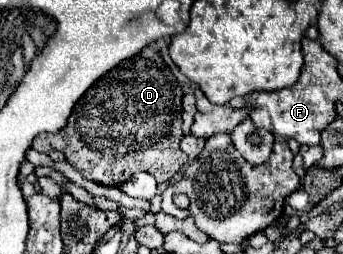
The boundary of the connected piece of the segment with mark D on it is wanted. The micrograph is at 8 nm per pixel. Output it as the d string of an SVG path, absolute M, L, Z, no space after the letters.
M144 47L138 55L122 61L118 67L102 75L74 105L68 123L56 133L40 133L34 137L32 147L40 153L44 149L60 149L66 155L66 161L82 173L84 179L90 179L100 185L118 187L128 181L134 173L146 171L156 177L158 183L172 181L186 163L186 155L178 147L182 139L182 89L160 53L152 47Z

